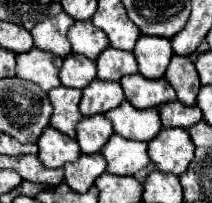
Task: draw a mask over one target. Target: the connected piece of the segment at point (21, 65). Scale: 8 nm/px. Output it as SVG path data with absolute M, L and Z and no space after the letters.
M32 48L30 52L16 56L16 76L36 82L44 92L60 86L60 62L50 52Z

